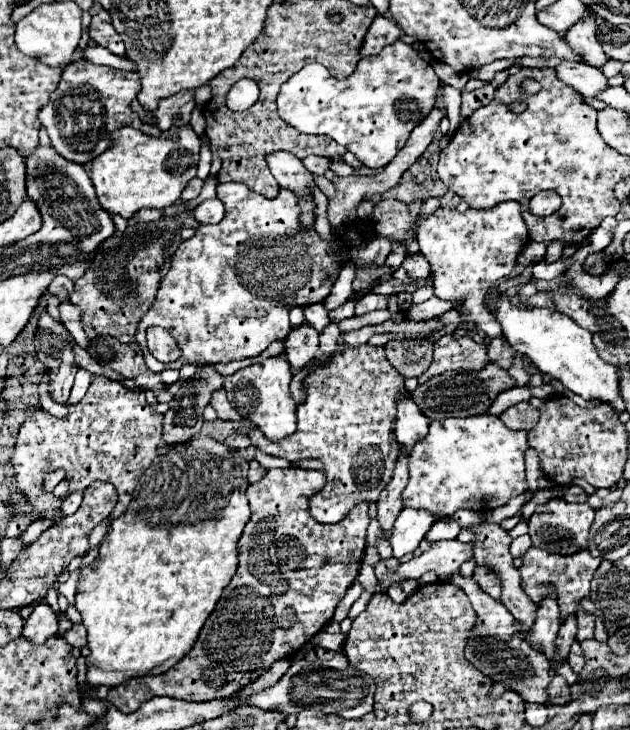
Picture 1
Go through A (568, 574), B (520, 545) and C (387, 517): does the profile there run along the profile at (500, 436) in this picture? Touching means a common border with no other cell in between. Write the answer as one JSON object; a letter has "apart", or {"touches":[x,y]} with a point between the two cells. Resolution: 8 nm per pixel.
{"A":"apart","B":"apart","C":{"touches":[406,482]}}

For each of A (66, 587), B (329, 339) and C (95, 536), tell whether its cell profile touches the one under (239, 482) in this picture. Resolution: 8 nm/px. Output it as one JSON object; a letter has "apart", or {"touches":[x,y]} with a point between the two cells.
{"A":{"touches":[75,587]},"B":"apart","C":{"touches":[106,533]}}

